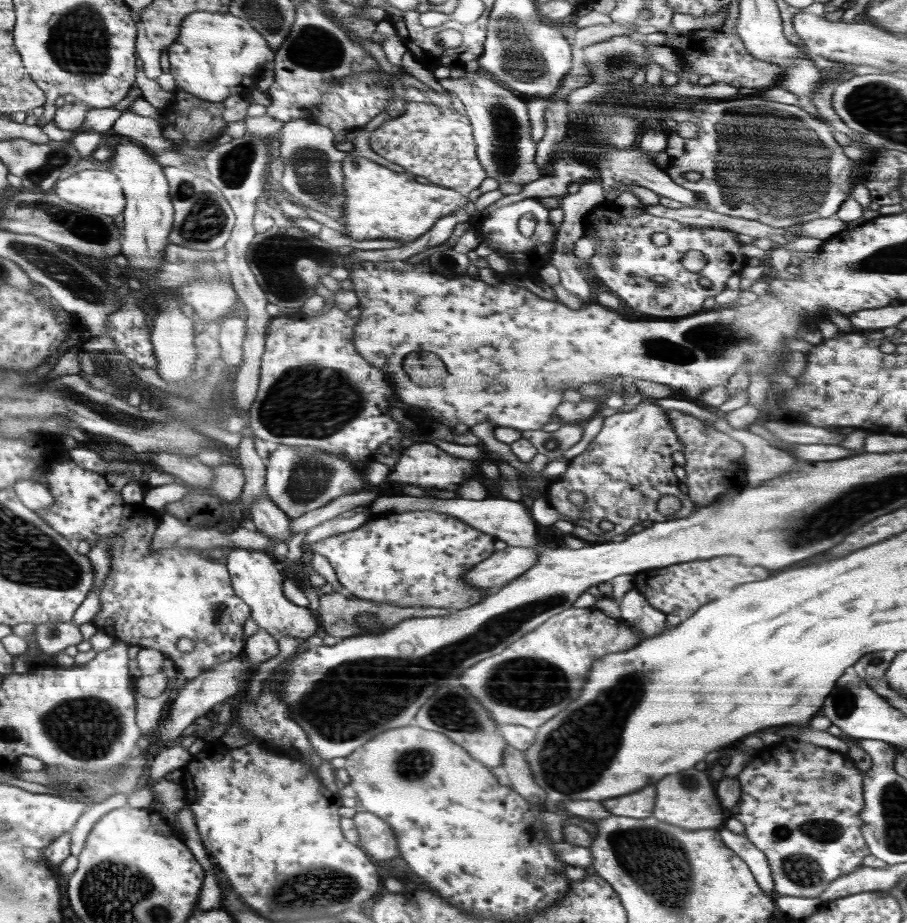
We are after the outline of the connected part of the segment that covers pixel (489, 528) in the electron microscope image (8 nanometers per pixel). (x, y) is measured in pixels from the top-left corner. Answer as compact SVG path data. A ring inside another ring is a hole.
M380 496L373 498L368 504L372 514L376 516L378 512L386 512L386 510L398 510L398 513L406 510L434 510L440 514L455 516L472 528L492 535L496 540L503 540L508 545L515 546L531 546L535 548L538 545L536 540L534 520L530 518L531 513L526 510L520 502L512 502L512 500L504 500L504 498L486 498L486 500L466 500L466 498L458 498L458 500L434 500L434 498L416 498L416 496Z

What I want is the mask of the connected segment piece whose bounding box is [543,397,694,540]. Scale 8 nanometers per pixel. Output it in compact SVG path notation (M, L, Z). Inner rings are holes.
M643 397L634 410L604 418L602 429L586 450L569 460L562 478L556 478L550 483L550 490L546 490L548 494L543 496L550 496L546 499L550 500L552 508L568 516L574 526L588 528L592 534L612 540L618 534L623 536L624 532L632 528L632 524L646 520L668 520L668 516L662 516L658 510L654 510L658 500L666 494L677 496L683 504L684 510L680 510L676 518L690 516L694 504L672 471L676 463L671 456L674 452L682 451L683 444L671 425L668 412L655 405L654 401ZM570 492L582 492L585 501L573 504L568 499ZM580 512L588 512L590 519L580 520ZM602 520L612 520L614 530L604 534L599 525Z

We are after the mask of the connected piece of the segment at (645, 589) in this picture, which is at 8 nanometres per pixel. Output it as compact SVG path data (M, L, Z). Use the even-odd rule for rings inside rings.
M714 556L708 559L694 559L692 562L676 563L666 568L650 568L634 575L634 588L640 591L646 600L664 614L678 616L687 620L703 604L722 597L728 590L752 582L766 580L770 570L760 566L748 566L749 561L734 556Z

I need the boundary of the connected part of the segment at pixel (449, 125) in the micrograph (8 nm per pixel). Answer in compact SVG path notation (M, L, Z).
M424 101L407 102L400 116L383 122L370 132L370 149L400 165L408 174L423 176L431 183L453 188L460 196L468 197L469 192L478 188L487 176L477 158L470 120L460 114L451 108L440 108Z

